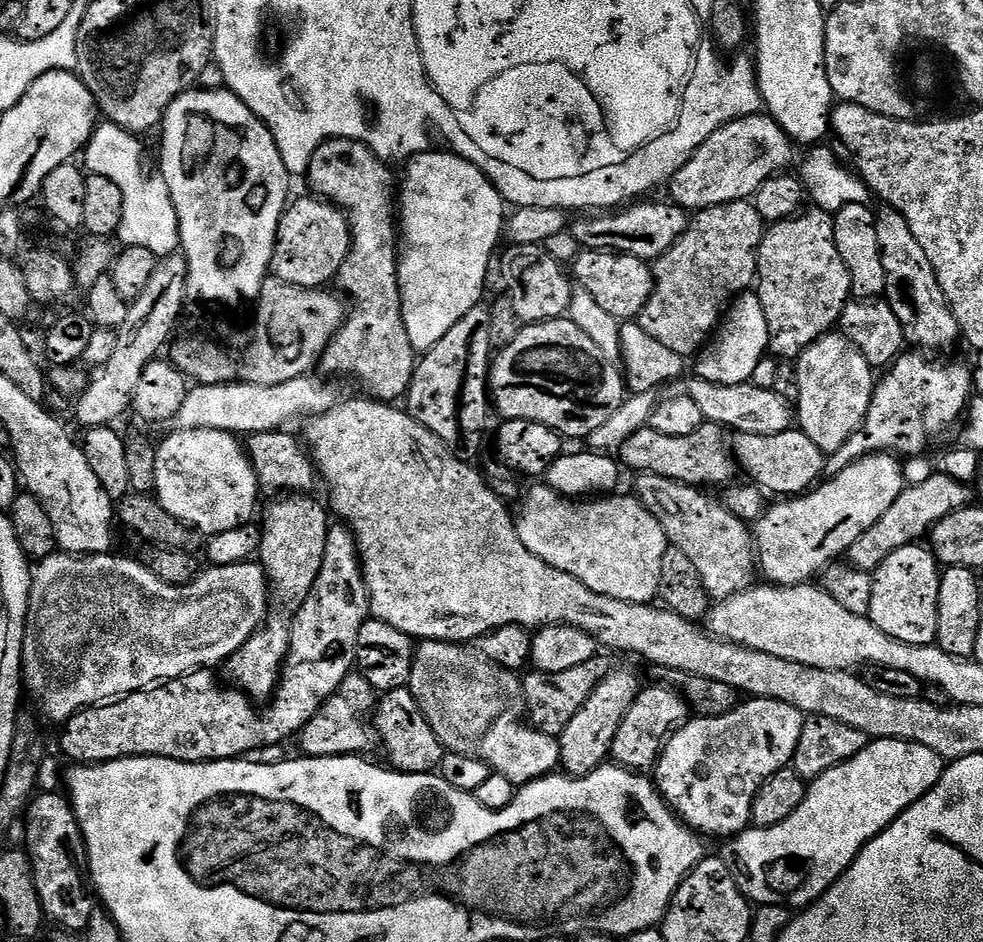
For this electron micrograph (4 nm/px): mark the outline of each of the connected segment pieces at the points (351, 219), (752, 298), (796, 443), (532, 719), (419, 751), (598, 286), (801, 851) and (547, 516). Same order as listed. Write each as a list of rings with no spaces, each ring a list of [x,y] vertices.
[[[328,140],[325,144],[319,144],[316,147],[316,152],[312,155],[312,161],[306,173],[306,181],[308,180],[309,186],[313,188],[309,189],[317,197],[327,200],[329,204],[335,204],[337,208],[346,213],[348,217],[348,229],[352,232],[352,244],[349,246],[348,257],[342,262],[340,272],[337,273],[335,278],[335,283],[337,285],[340,284],[341,289],[339,288],[339,291],[350,301],[350,307],[347,309],[344,325],[337,330],[336,336],[333,337],[332,341],[328,344],[328,348],[324,351],[322,368],[324,364],[325,370],[333,372],[336,376],[356,376],[357,382],[368,391],[365,393],[371,399],[381,402],[396,402],[399,401],[396,400],[399,396],[401,399],[408,395],[408,387],[412,381],[412,376],[416,372],[418,353],[410,346],[410,338],[406,335],[406,326],[402,322],[402,298],[400,297],[400,287],[398,286],[398,278],[396,277],[396,262],[398,259],[398,180],[397,177],[396,180],[392,177],[392,172],[388,168],[391,167],[385,161],[376,157],[367,146],[359,144],[357,140]]]
[[[749,290],[736,297],[728,305],[722,319],[708,343],[695,357],[695,375],[706,382],[722,386],[738,386],[749,383],[760,368],[760,359],[769,351],[769,336],[766,330],[766,313],[755,291]]]
[[[789,430],[778,434],[735,433],[730,440],[732,452],[741,473],[744,472],[755,487],[765,493],[773,492],[776,498],[791,498],[801,495],[813,487],[824,476],[826,454],[814,441],[806,438],[799,430]]]
[[[598,654],[594,658],[590,658],[590,662],[582,662],[578,666],[573,666],[571,670],[529,671],[529,676],[525,675],[522,680],[527,723],[542,734],[559,738],[562,730],[566,730],[570,718],[574,718],[574,714],[578,712],[582,702],[586,702],[586,698],[590,698],[590,694],[594,694],[594,686],[598,686],[598,682],[602,682],[602,678],[606,678],[609,670],[610,663],[608,664],[607,658],[604,657],[604,654]]]
[[[407,687],[395,688],[393,692],[383,693],[374,709],[374,732],[384,743],[387,763],[398,772],[432,772],[439,769],[440,759],[446,755],[444,747],[438,742],[430,722],[422,714],[418,702]]]
[[[581,251],[572,261],[570,272],[575,283],[587,290],[594,301],[619,322],[635,321],[652,293],[652,268],[645,261],[621,256],[619,252]]]
[[[872,740],[861,750],[854,758],[844,761],[843,764],[834,766],[830,770],[826,770],[826,774],[822,774],[818,779],[808,784],[808,793],[802,802],[802,806],[798,806],[798,810],[794,810],[794,814],[790,814],[790,818],[786,818],[786,822],[782,822],[778,826],[770,826],[769,828],[757,828],[750,826],[739,836],[731,841],[732,844],[728,848],[728,856],[726,855],[726,863],[732,869],[732,875],[736,877],[736,885],[738,885],[744,895],[748,897],[753,905],[763,906],[765,904],[783,904],[789,910],[803,910],[808,905],[813,904],[822,893],[838,879],[843,872],[848,869],[854,862],[854,858],[860,852],[865,844],[869,844],[873,838],[879,834],[883,828],[889,828],[902,813],[907,810],[914,802],[921,800],[927,792],[935,786],[940,780],[941,769],[938,765],[938,758],[926,746],[916,744],[913,740]]]
[[[547,483],[533,484],[536,485],[525,494],[520,504],[520,513],[517,511],[514,516],[518,538],[522,538],[522,546],[526,546],[530,554],[542,558],[542,562],[554,566],[554,570],[562,570],[578,578],[578,582],[590,586],[590,590],[598,594],[635,604],[652,604],[657,599],[662,558],[668,553],[670,545],[660,520],[654,518],[650,510],[643,508],[635,495],[608,494],[603,498],[573,498],[558,494]]]

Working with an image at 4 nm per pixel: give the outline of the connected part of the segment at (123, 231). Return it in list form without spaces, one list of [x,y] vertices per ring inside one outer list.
[[[116,124],[97,125],[84,149],[85,169],[91,175],[117,183],[122,192],[123,222],[116,236],[123,247],[150,250],[158,258],[175,255],[180,244],[177,211],[163,176],[144,174],[144,152],[139,140],[135,133],[122,130]]]

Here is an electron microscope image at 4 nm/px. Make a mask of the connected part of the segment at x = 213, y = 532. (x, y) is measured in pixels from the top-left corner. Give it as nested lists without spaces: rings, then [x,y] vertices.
[[[176,430],[173,431],[173,436],[168,436],[164,441],[158,444],[157,452],[157,476],[155,483],[154,496],[155,499],[160,501],[160,505],[166,510],[166,514],[170,514],[174,518],[178,518],[183,524],[188,525],[189,528],[195,528],[197,532],[203,534],[205,537],[211,538],[222,534],[226,530],[234,530],[235,528],[242,528],[253,523],[252,515],[256,512],[256,503],[259,502],[260,496],[262,497],[262,489],[256,471],[252,465],[252,461],[246,451],[245,445],[240,444],[235,435],[230,432],[223,432],[222,430],[186,430],[185,432]]]

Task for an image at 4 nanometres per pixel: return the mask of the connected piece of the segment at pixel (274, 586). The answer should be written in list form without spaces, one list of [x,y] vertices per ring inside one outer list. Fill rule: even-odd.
[[[284,494],[273,499],[276,501],[264,512],[264,525],[258,528],[258,563],[268,577],[270,589],[268,614],[255,634],[226,661],[228,676],[233,680],[229,681],[256,702],[267,701],[276,691],[290,650],[292,624],[322,570],[322,558],[326,558],[330,512],[312,498],[308,494]]]

